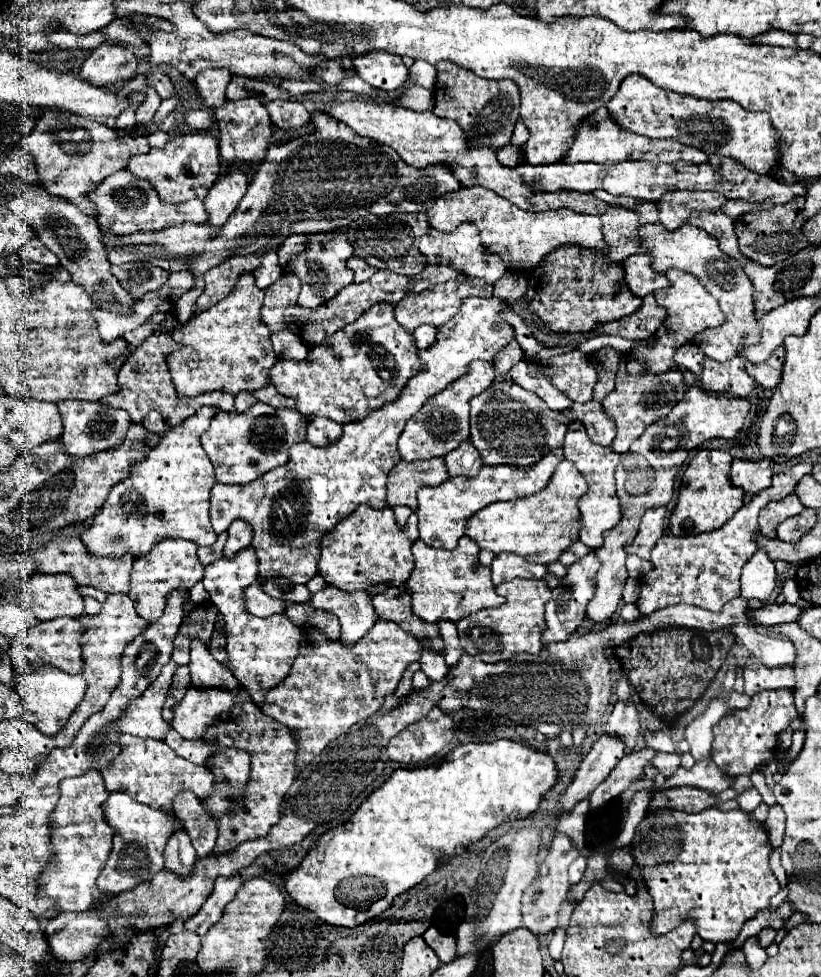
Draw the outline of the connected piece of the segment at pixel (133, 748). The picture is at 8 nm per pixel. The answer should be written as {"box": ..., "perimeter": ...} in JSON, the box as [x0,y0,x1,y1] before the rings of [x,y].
{"box":[101,734,213,810],"perimeter":[[[129,734],[119,736],[121,752],[111,762],[109,768],[103,768],[101,776],[109,792],[127,792],[139,804],[151,808],[173,810],[173,800],[181,790],[193,790],[199,800],[207,800],[213,792],[213,776],[205,766],[187,762],[179,758],[165,742],[153,738],[137,738]]]}

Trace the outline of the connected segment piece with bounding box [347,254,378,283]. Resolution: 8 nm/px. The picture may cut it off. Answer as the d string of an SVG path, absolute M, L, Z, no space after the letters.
M355 254L347 260L347 266L354 272L354 283L367 281L378 270L369 266L361 256L355 256Z

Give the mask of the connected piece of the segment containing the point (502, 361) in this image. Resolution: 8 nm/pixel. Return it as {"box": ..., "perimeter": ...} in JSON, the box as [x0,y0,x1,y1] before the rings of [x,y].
{"box":[493,340,523,374],"perimeter":[[[513,340],[513,344],[507,344],[499,354],[497,354],[497,360],[493,360],[495,364],[495,370],[499,374],[507,374],[511,370],[511,366],[515,366],[519,360],[523,360],[523,350],[521,346]]]}

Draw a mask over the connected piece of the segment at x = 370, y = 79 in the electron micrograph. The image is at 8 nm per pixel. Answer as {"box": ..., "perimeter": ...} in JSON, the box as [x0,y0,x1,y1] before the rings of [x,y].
{"box":[353,52,409,90],"perimeter":[[[371,52],[365,56],[353,58],[355,72],[371,86],[379,90],[399,90],[407,86],[409,70],[403,64],[401,56],[389,52]]]}

